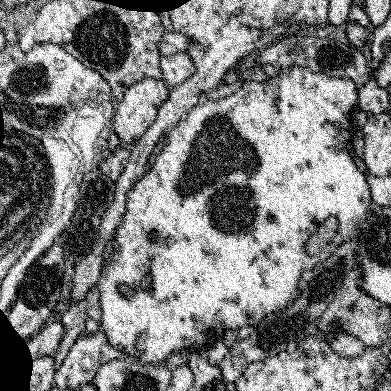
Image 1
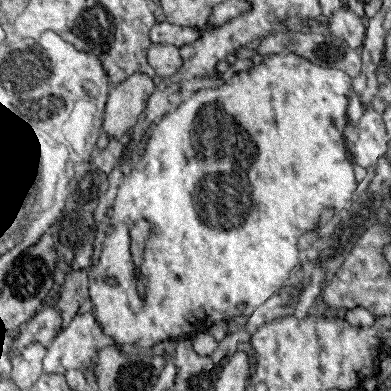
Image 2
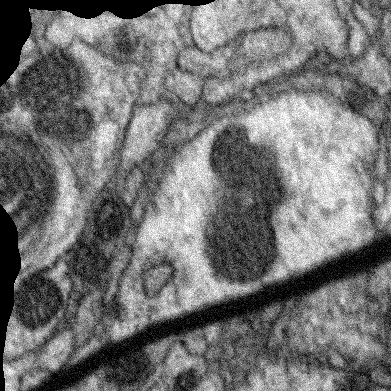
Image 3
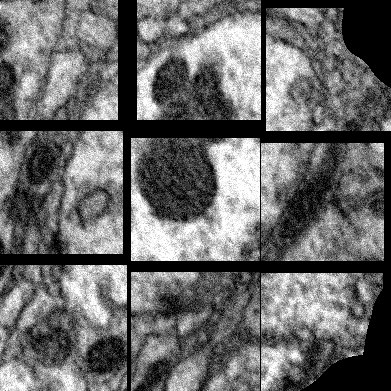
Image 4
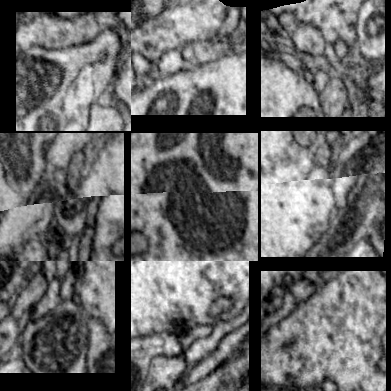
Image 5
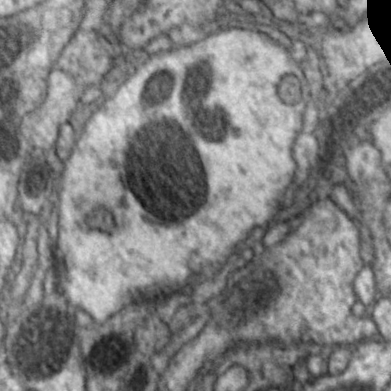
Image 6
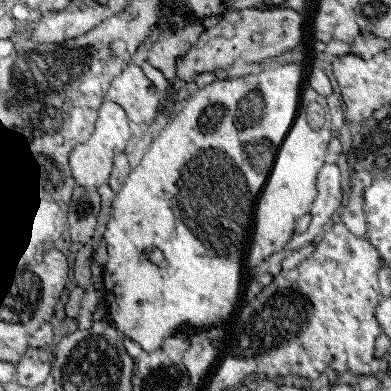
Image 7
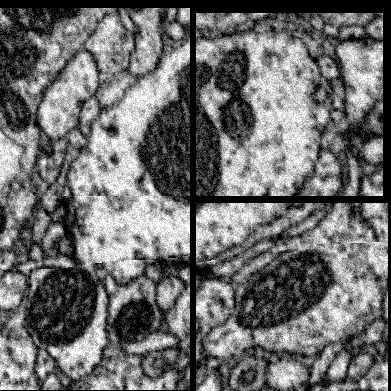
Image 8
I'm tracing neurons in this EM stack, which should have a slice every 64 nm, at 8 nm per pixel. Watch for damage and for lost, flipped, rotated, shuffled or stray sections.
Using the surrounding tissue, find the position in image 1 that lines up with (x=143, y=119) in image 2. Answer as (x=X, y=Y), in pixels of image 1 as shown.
(x=150, y=128)

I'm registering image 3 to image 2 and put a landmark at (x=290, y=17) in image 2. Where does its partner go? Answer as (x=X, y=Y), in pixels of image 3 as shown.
(x=320, y=55)

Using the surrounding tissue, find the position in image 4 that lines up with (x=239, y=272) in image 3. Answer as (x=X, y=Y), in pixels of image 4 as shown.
(x=181, y=209)

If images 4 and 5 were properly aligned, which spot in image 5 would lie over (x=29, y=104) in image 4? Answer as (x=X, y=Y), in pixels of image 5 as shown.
(x=46, y=146)

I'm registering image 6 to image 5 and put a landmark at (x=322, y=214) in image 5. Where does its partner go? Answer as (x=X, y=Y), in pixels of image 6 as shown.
(x=286, y=177)

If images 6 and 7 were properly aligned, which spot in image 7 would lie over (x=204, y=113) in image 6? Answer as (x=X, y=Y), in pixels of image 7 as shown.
(x=251, y=146)

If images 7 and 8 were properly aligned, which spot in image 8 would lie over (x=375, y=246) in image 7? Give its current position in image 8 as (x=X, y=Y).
(x=374, y=228)

